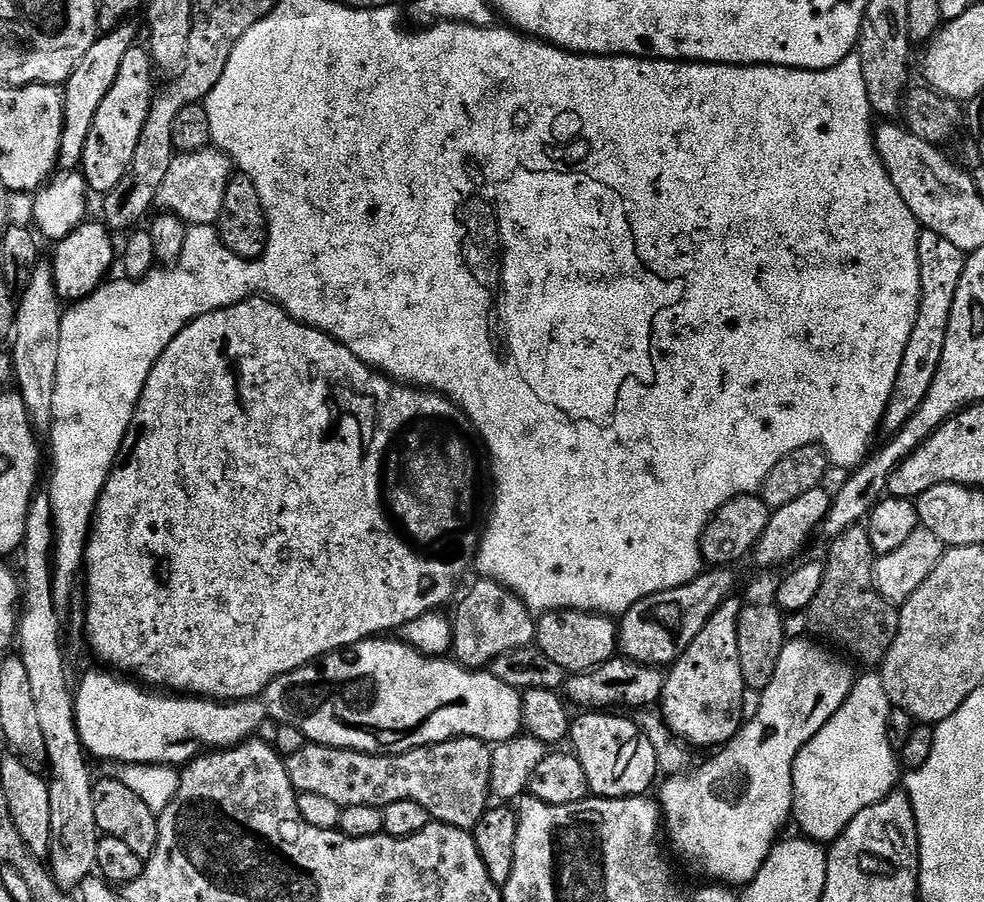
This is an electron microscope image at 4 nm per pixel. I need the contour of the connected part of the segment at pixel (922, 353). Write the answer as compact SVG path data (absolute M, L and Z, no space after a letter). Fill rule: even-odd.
M921 231L918 238L918 274L920 275L920 305L910 342L906 342L906 354L902 354L902 366L898 366L898 378L890 394L890 402L884 411L883 431L895 434L912 417L914 410L922 406L922 398L930 391L930 382L938 374L938 362L942 362L942 350L946 346L946 330L950 326L950 310L954 310L954 294L958 294L958 282L962 278L966 253L958 250L954 242L942 238L942 234Z

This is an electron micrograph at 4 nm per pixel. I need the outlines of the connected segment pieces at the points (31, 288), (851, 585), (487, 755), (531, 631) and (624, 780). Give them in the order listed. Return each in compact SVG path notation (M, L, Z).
M45 262L36 265L33 276L22 288L22 294L24 297L21 300L19 297L16 304L14 335L10 340L14 384L18 394L24 399L33 428L37 433L44 434L52 426L54 382L58 378L58 342L62 330L62 301L53 265Z
M864 526L848 528L835 537L828 548L828 560L823 561L824 577L814 602L808 607L806 619L813 637L829 640L845 648L856 660L864 664L879 666L898 634L899 611L887 604L872 586L874 553L868 529Z
M457 736L441 744L427 744L410 750L406 754L375 756L365 752L355 752L353 748L328 748L325 744L305 743L302 750L287 757L290 782L297 793L318 794L328 798L340 809L350 806L374 806L383 810L394 802L418 802L426 808L431 819L438 824L448 824L451 828L471 830L478 818L490 807L492 748L483 740L472 736Z
M477 579L477 584L459 597L452 620L452 652L465 668L484 670L502 654L529 647L536 639L536 620L533 613L508 588L492 580Z
M584 710L580 717L571 721L570 745L571 751L582 762L582 770L586 772L586 782L589 793L593 797L605 800L625 800L628 796L642 796L649 790L648 787L658 777L656 755L650 738L640 729L635 719L627 720L627 715L617 714L612 710Z

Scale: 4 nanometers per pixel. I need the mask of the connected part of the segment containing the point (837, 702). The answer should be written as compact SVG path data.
M789 639L784 645L782 654L778 658L778 670L774 670L774 678L770 678L770 686L766 686L763 692L759 693L760 705L758 706L757 716L747 721L737 732L736 736L728 744L723 745L715 753L713 760L708 761L702 768L689 771L687 774L681 774L663 782L664 789L658 795L658 804L662 809L662 824L666 829L666 840L672 843L672 848L685 860L688 864L693 864L700 872L705 872L709 876L709 881L719 882L724 886L745 886L751 883L758 874L763 863L766 862L767 856L771 854L772 848L775 847L781 839L780 831L787 826L788 820L793 819L792 810L792 767L798 758L798 754L802 750L802 746L806 746L806 742L810 742L810 738L814 738L814 734L818 734L818 730L822 730L822 726L826 726L826 722L843 706L846 698L850 694L854 683L854 675L836 656L831 656L828 652L823 652L819 648L819 643L808 640L792 640Z

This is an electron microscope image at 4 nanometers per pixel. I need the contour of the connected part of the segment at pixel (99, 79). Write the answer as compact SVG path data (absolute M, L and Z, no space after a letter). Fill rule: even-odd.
M135 23L119 24L112 32L103 33L90 50L86 50L86 58L70 74L63 85L64 97L64 129L60 143L60 159L58 168L61 173L77 171L84 163L86 138L90 138L90 126L94 126L94 118L98 114L98 106L102 106L102 98L110 94L110 86L114 86L114 78L118 78L118 70L126 59L126 54L137 43Z

